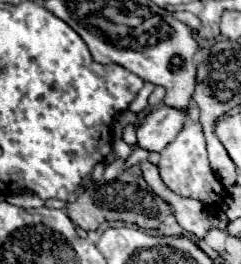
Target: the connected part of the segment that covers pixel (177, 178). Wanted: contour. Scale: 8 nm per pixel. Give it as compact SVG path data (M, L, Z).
M187 120L185 128L179 132L179 136L171 144L167 144L159 154L161 154L161 162L159 162L161 178L173 192L189 196L189 198L197 198L205 206L221 204L225 190L209 166L207 150L205 150L205 136L203 136L199 122Z

